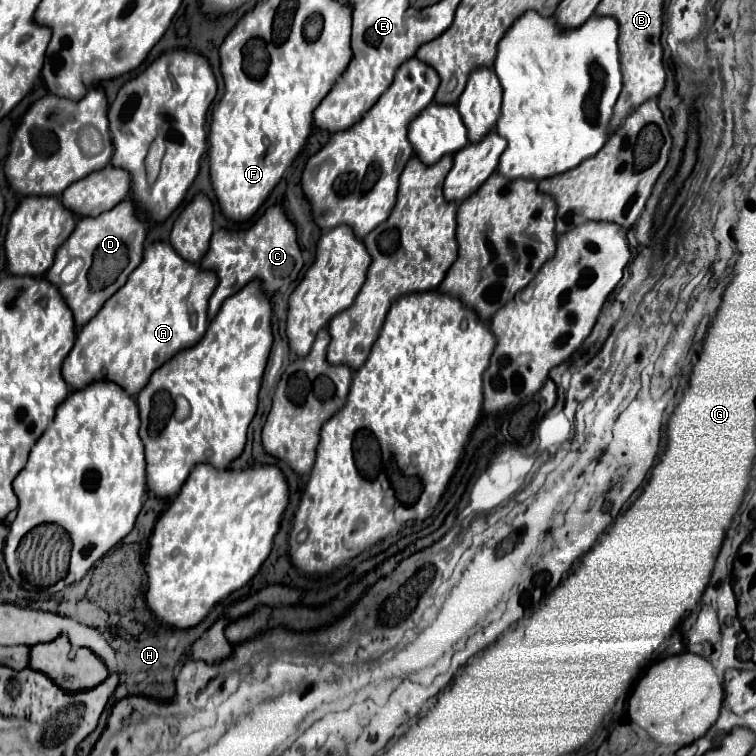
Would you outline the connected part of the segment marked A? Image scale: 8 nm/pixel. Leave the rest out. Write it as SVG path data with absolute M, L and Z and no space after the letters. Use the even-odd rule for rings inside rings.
M156 241L144 249L142 263L130 273L126 285L118 289L118 293L104 303L104 307L88 321L82 329L78 329L76 343L68 353L62 375L72 389L82 389L96 379L110 379L122 385L128 393L138 395L140 389L148 383L148 377L154 369L168 361L182 347L194 345L200 341L208 327L208 299L218 285L218 277L214 271L200 269L198 263L190 263L182 259L176 249L168 241ZM196 313L198 321L192 327L190 315Z

